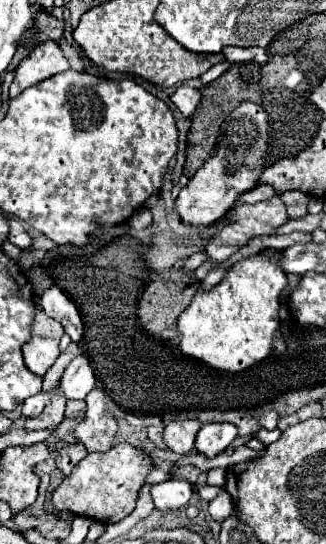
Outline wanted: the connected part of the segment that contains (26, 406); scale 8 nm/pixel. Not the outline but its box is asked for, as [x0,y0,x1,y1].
[23,392,51,416]

